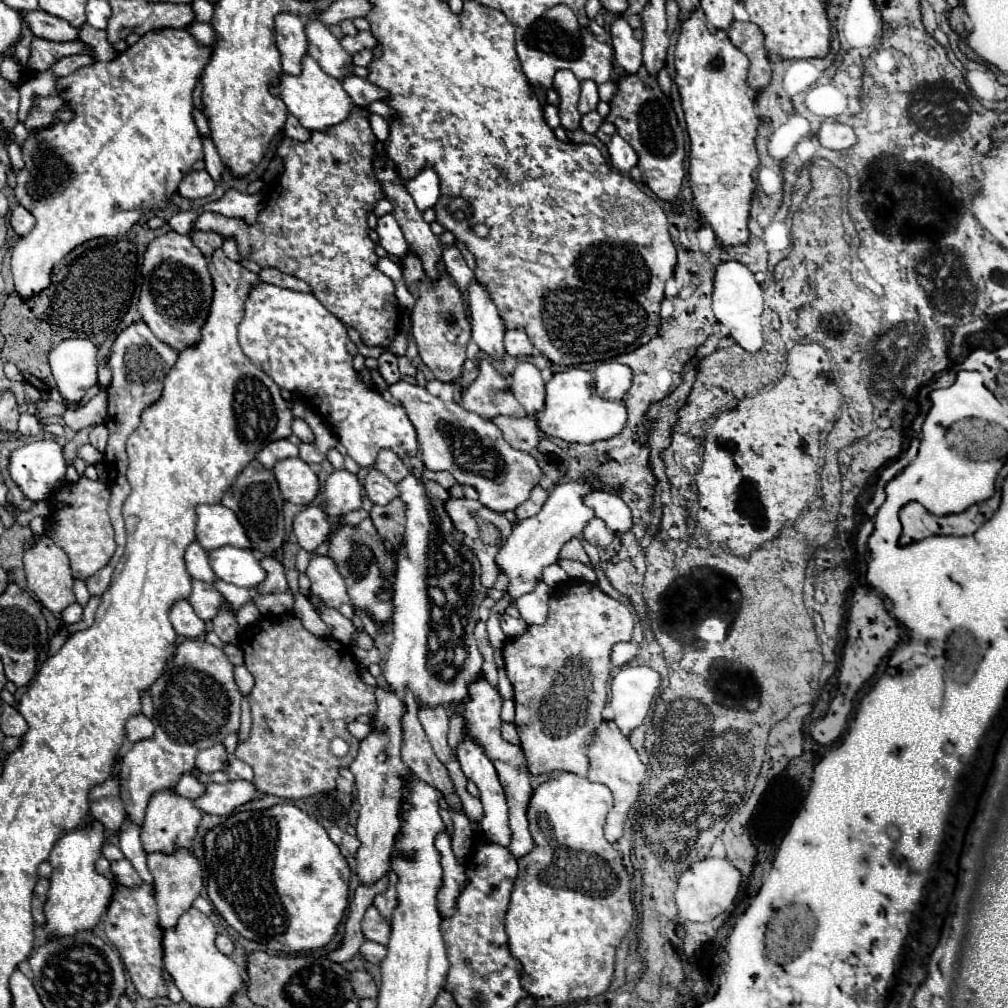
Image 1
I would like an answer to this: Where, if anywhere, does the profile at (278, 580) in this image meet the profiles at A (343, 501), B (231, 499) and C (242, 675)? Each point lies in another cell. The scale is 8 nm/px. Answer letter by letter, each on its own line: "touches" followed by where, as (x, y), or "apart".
A: apart
B: touches (276, 558)
C: apart

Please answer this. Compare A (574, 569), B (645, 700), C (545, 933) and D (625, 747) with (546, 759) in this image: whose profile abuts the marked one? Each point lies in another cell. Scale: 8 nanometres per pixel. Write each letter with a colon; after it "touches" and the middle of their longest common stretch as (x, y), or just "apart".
A: touches (583, 581)
B: touches (608, 694)
C: touches (570, 772)
D: touches (589, 744)

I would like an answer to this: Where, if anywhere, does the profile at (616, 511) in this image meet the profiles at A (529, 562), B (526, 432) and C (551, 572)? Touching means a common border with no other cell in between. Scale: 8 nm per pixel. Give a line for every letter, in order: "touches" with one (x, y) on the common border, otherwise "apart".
A: touches (597, 490)
B: apart
C: apart

